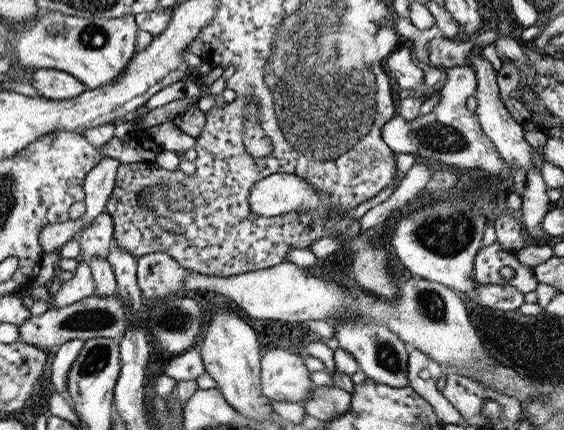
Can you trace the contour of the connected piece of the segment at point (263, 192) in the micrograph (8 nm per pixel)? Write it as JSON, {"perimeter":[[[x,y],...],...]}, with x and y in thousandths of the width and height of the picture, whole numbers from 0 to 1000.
{"perimeter":[[[484,402],[459,416],[441,442],[440,486],[447,500],[488,505],[514,493],[574,484],[574,453],[564,453],[541,416],[518,402]]]}

